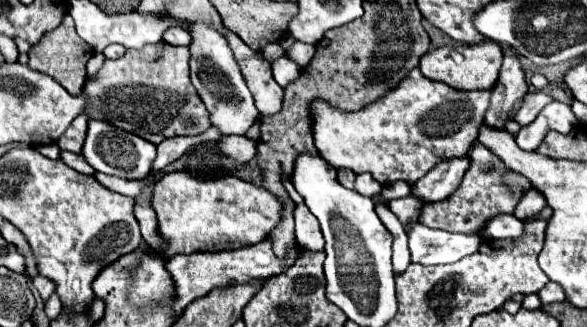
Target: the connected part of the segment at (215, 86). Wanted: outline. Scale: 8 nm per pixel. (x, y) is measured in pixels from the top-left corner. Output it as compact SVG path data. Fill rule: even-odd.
M192 21L188 23L188 33L192 37L188 49L190 49L190 79L204 101L210 121L214 127L218 127L224 135L244 135L248 127L258 121L260 113L254 107L252 93L246 87L246 81L240 73L238 63L232 57L232 49L228 47L228 41L212 29L212 25L204 21Z

